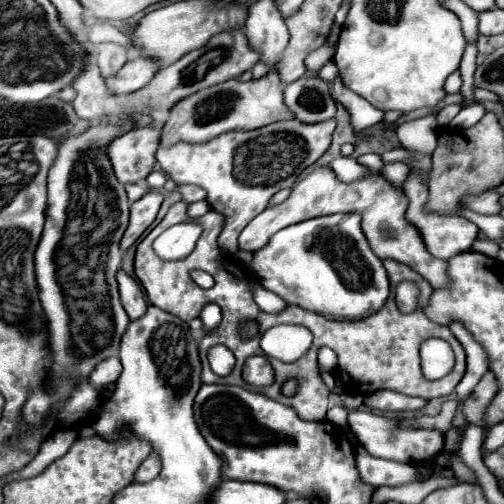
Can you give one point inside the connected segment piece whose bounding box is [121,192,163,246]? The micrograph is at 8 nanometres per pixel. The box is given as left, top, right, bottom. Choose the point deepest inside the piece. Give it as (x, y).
(143, 212)

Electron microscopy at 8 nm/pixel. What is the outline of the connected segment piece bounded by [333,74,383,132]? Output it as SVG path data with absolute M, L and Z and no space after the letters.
M337 74L335 80L333 80L333 96L335 96L337 102L341 102L347 108L347 112L351 114L351 126L357 132L379 124L381 118L383 118L381 110L375 110L367 100L359 98L357 94L353 94L353 90L349 90L343 84L341 74Z

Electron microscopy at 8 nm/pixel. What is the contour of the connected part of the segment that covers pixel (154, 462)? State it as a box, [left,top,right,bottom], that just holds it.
[135,452,161,482]

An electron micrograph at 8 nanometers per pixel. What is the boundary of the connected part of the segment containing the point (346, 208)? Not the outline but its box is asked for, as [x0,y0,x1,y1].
[239,166,447,288]

